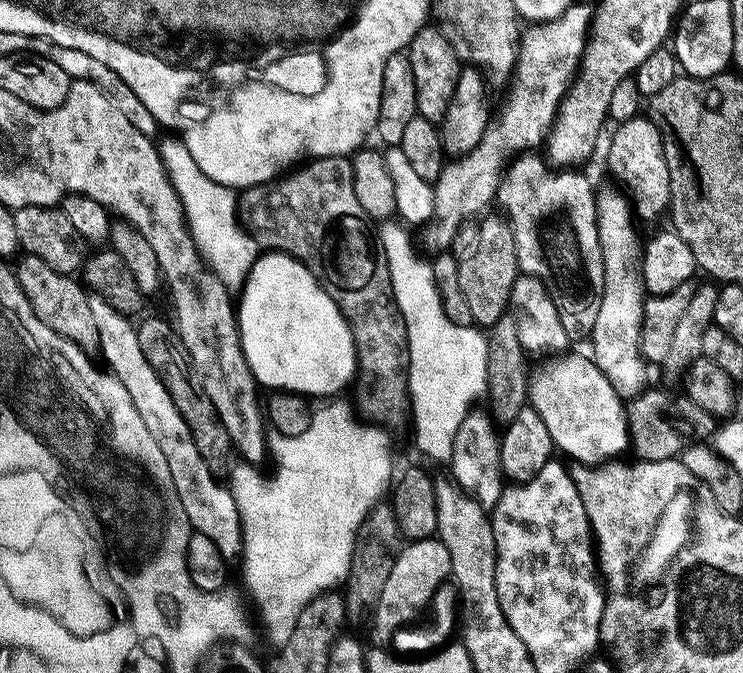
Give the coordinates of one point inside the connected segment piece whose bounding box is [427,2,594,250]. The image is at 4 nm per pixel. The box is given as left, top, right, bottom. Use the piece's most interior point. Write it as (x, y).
(548, 56)

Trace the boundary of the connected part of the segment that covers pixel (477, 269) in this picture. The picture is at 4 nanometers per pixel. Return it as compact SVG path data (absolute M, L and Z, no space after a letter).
M507 223L484 224L480 228L480 241L469 256L459 257L458 282L470 305L470 314L475 325L491 328L498 318L507 313L511 303L512 288L518 277L516 251L512 230Z

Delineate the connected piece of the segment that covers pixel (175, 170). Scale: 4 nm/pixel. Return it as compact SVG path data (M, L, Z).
M179 138L171 139L159 141L160 157L174 190L180 195L184 217L192 229L196 248L204 257L205 265L212 269L227 288L239 289L247 279L252 263L258 258L258 245L238 219L237 193L224 184L214 182L214 178L202 174L198 162L194 162L184 143Z

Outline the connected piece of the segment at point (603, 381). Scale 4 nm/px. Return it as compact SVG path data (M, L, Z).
M565 355L561 357L562 359L558 365L555 366L548 374L544 374L540 377L533 379L530 384L530 407L532 407L535 412L540 415L542 422L546 422L546 430L550 430L550 438L552 439L553 445L557 449L560 448L568 456L573 456L573 461L579 462L581 464L586 464L589 466L599 465L601 462L611 461L619 452L624 452L630 448L630 437L629 437L629 424L627 422L627 414L625 412L625 401L622 399L621 393L617 392L616 387L611 384L605 377L604 371L602 371L595 363L593 359L590 359L587 355L584 356L568 356Z

